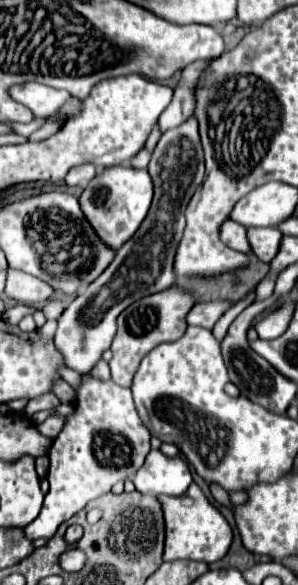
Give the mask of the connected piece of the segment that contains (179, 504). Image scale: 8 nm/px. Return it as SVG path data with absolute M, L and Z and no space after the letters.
M192 484L182 496L160 496L166 518L166 546L164 560L200 560L206 564L218 562L226 556L232 544L232 528L226 518L208 502L198 484Z

